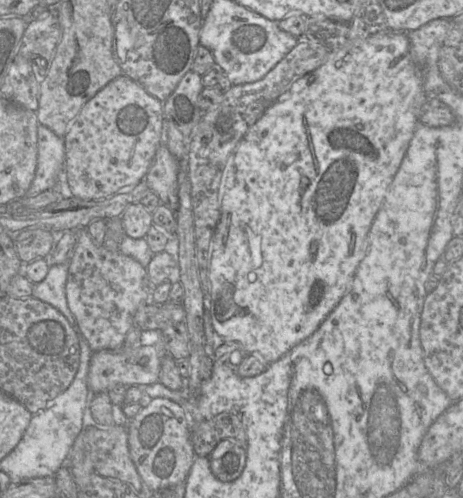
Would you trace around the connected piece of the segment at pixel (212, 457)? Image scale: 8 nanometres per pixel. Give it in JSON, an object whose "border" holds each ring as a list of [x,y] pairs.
{"border":[[[234,439],[221,440],[208,456],[213,475],[222,482],[237,479],[246,464],[246,448]]]}

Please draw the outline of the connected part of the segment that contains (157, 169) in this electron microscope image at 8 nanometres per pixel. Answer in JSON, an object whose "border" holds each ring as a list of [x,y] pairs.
{"border":[[[161,143],[144,181],[148,188],[157,194],[161,203],[175,212],[179,206],[179,172],[180,162],[168,147]]]}

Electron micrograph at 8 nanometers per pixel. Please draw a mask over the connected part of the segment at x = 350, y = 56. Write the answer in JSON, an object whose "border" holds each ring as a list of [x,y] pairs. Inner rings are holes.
{"border":[[[379,32],[367,38],[355,40],[345,45],[344,47],[328,52],[326,60],[320,67],[295,80],[287,88],[287,90],[282,95],[280,95],[279,98],[266,110],[261,118],[248,130],[248,132],[230,154],[222,174],[219,189],[220,218],[214,231],[211,250],[209,253],[208,293],[210,295],[211,322],[214,331],[218,334],[222,341],[237,342],[241,344],[241,346],[248,354],[256,354],[266,363],[271,364],[280,359],[293,347],[306,340],[319,328],[319,326],[338,305],[338,303],[341,301],[341,299],[347,293],[351,286],[352,280],[367,250],[370,229],[378,213],[378,210],[381,207],[384,197],[386,196],[388,187],[400,167],[415,126],[418,123],[419,109],[426,98],[427,96],[423,89],[422,76],[410,55],[410,42],[407,32]]]}

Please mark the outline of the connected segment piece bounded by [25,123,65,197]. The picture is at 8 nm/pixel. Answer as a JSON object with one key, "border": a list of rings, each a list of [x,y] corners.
{"border":[[[40,123],[37,137],[37,168],[25,197],[34,197],[55,187],[60,182],[60,173],[65,170],[64,138]]]}

